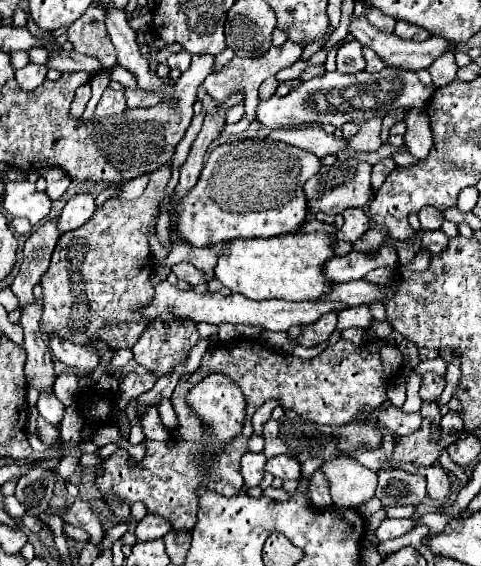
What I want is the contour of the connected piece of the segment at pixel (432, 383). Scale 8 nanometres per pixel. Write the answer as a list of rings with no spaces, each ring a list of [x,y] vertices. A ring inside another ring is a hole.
[[[424,373],[422,375],[422,385],[420,385],[420,397],[424,401],[436,401],[436,397],[440,397],[444,387],[446,387],[446,381],[444,381],[442,375]]]

